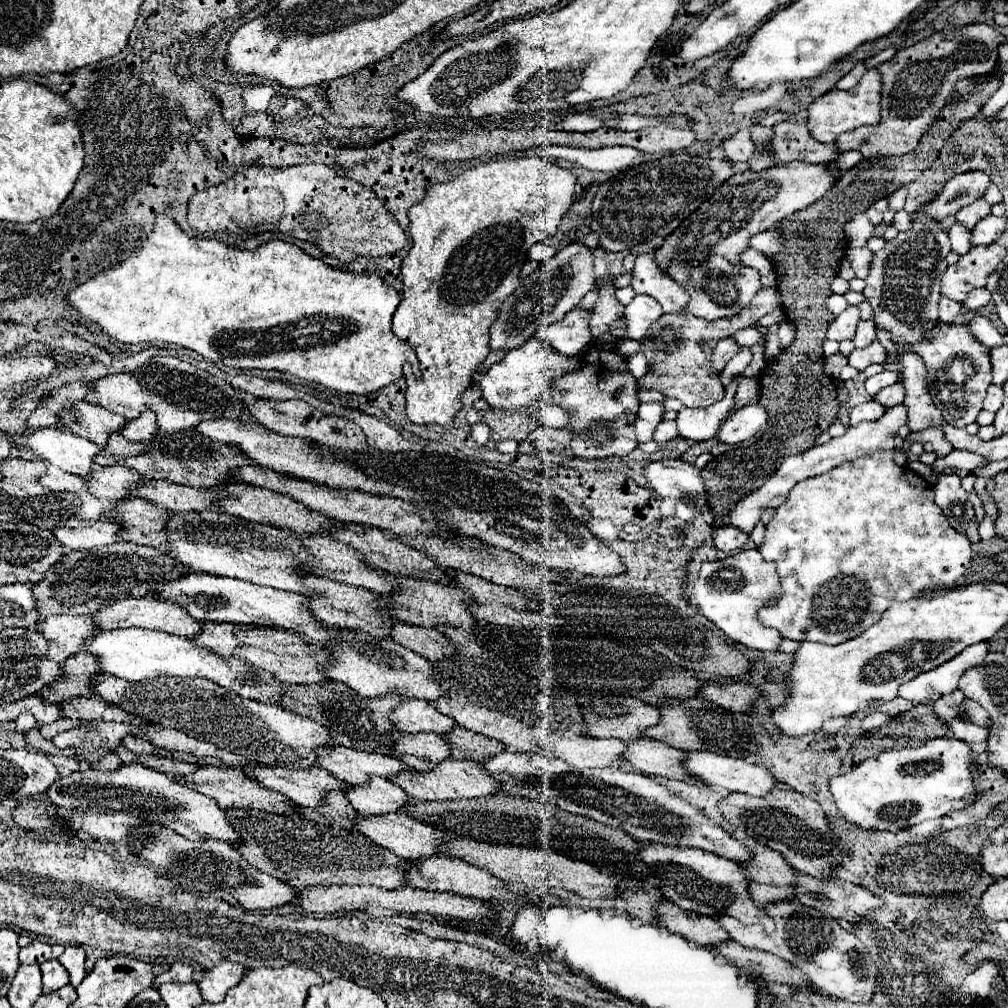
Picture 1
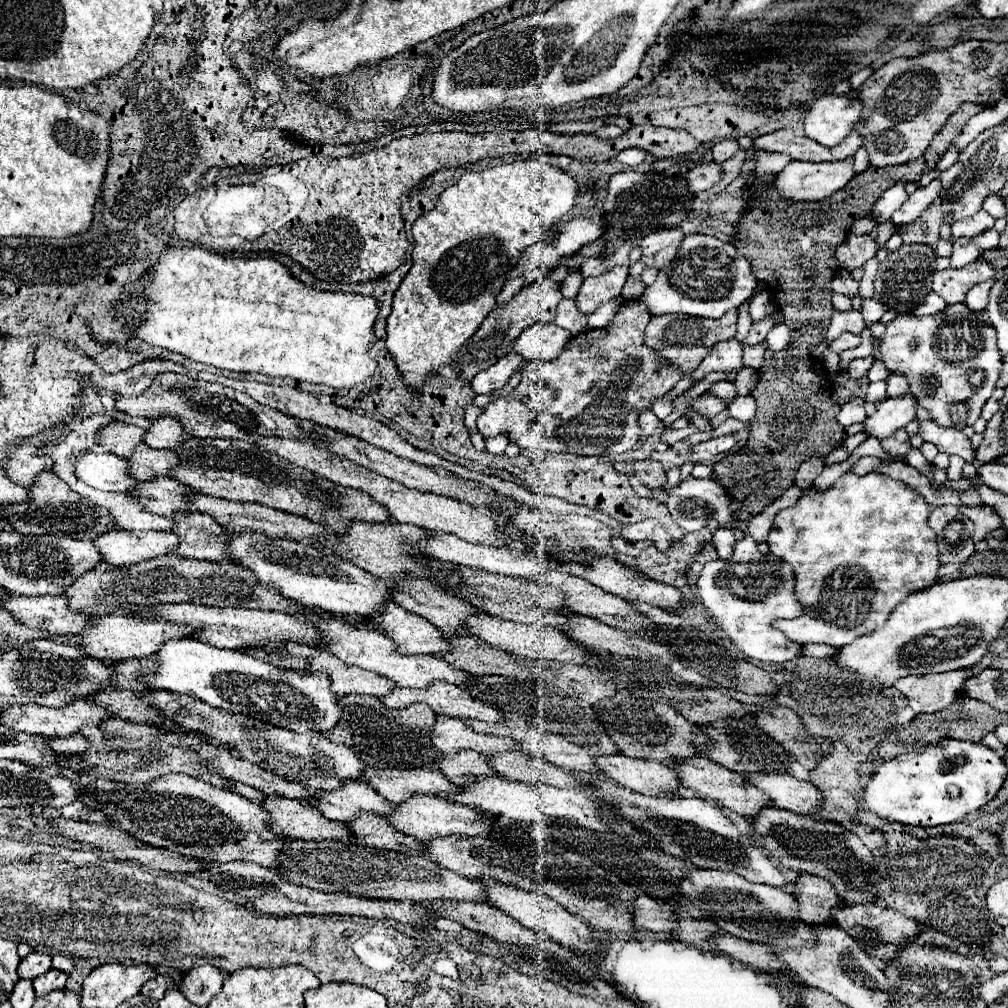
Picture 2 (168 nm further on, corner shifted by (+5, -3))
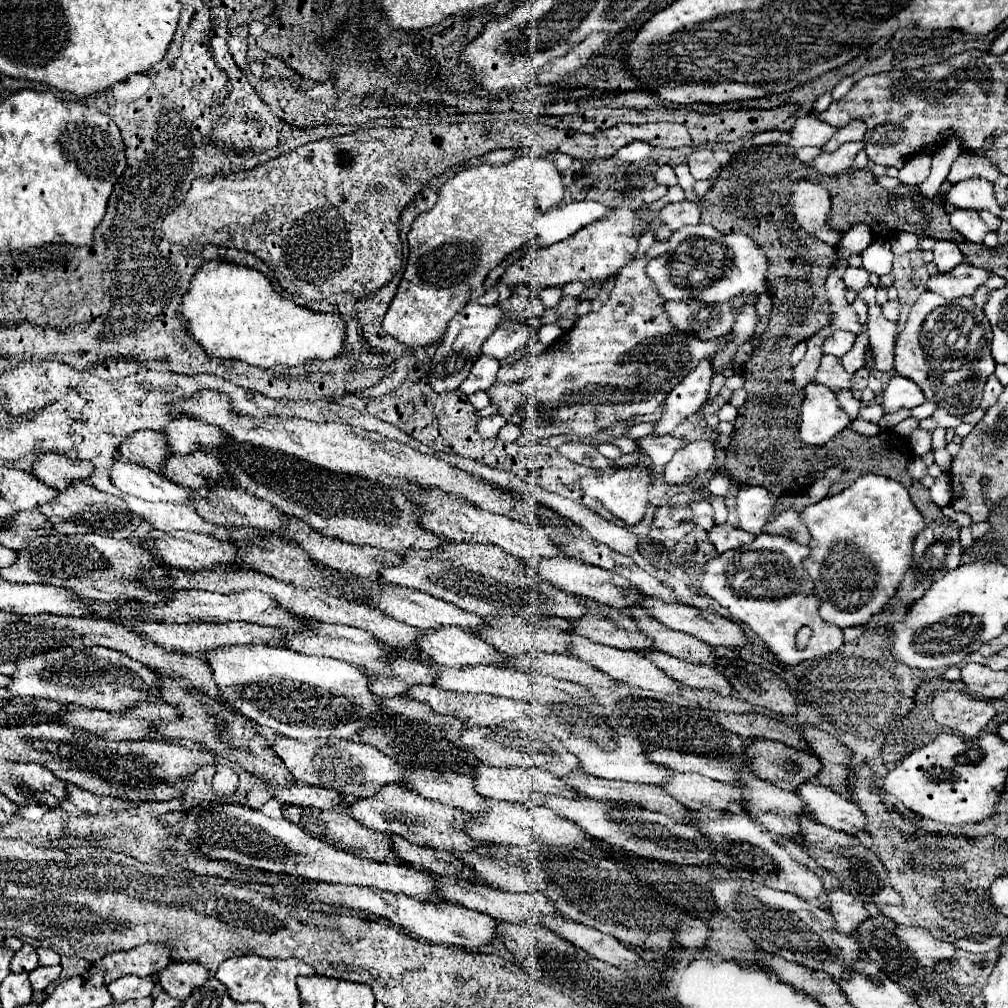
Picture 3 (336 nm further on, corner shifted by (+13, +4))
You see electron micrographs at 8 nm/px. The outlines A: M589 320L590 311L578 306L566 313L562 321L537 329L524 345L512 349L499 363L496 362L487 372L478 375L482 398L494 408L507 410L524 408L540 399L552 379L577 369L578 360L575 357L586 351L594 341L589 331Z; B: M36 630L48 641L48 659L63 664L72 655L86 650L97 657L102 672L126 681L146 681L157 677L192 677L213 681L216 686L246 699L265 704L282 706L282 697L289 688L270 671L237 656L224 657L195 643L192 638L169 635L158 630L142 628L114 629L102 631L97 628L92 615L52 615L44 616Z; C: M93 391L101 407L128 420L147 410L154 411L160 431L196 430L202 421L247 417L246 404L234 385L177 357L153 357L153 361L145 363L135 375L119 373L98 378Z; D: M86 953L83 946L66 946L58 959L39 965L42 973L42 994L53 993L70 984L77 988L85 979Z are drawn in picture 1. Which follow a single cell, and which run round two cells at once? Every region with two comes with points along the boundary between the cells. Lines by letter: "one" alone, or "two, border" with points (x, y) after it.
A: two, border (534, 336), (563, 355), (574, 357)
B: two, border (100, 630), (81, 644), (84, 649)
C: one
D: two, border (58, 959), (58, 962), (67, 971), (70, 983)

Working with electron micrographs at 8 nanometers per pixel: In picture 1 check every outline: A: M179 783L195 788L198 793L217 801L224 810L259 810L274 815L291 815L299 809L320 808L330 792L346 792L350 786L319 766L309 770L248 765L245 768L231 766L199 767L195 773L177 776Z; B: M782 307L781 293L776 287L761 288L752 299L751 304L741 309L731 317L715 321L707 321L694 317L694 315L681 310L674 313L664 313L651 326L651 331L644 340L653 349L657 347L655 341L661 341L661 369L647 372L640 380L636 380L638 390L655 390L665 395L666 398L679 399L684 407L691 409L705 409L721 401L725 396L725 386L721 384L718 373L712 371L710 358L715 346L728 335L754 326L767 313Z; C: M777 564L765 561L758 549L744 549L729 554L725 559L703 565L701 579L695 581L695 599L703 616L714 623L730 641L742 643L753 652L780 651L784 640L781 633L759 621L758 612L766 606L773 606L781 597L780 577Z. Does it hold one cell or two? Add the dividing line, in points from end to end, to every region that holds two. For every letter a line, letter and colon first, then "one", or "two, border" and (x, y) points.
A: two, border (242, 768), (250, 778), (267, 788), (285, 795), (299, 808)
B: one
C: one

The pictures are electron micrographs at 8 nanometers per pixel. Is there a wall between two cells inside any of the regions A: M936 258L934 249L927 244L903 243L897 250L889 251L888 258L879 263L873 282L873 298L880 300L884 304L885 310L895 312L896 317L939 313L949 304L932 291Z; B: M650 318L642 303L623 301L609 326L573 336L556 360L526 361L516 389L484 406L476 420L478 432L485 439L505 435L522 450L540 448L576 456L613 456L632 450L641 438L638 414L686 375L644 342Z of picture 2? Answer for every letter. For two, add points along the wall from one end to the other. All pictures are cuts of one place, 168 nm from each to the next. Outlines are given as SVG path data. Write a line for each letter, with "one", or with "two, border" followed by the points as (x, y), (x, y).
A: two, border (932, 291), (913, 310), (913, 314)
B: one

